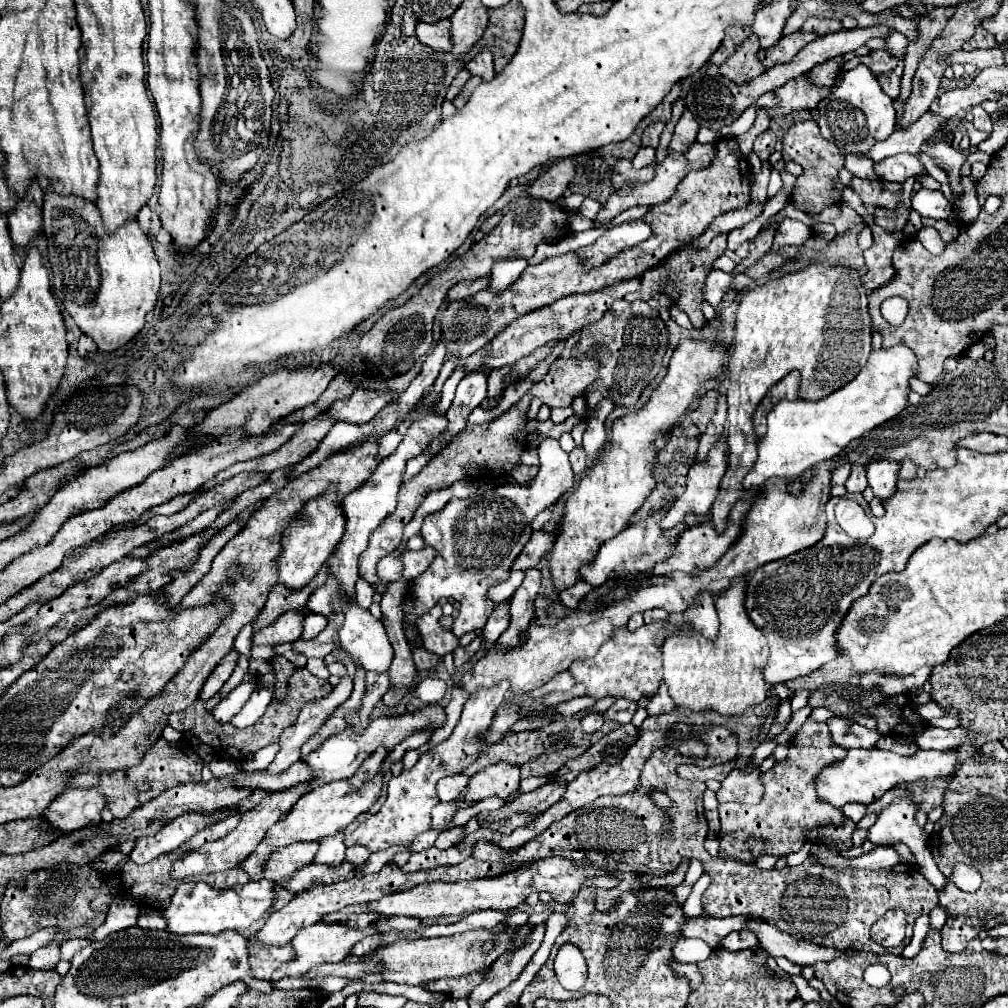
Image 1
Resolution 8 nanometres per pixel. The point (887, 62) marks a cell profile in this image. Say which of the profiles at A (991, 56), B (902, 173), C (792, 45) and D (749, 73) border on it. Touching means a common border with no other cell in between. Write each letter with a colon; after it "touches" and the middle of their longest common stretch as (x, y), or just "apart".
A: apart
B: apart
C: apart
D: apart

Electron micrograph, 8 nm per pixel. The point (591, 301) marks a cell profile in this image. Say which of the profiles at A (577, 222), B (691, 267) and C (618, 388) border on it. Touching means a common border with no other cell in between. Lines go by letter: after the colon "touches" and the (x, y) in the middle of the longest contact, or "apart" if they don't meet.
A: apart
B: touches (639, 286)
C: touches (603, 313)

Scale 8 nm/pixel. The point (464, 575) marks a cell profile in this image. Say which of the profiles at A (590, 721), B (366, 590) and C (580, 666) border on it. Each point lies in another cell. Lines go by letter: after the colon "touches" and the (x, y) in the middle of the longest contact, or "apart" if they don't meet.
A: apart
B: apart
C: apart

